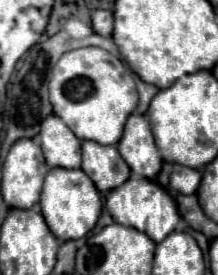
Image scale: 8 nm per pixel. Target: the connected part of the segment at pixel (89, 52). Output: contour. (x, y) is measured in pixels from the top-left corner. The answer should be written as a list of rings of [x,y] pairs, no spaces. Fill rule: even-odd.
[[[99,47],[67,51],[53,67],[49,81],[49,99],[53,113],[61,117],[77,137],[115,145],[121,139],[127,117],[137,107],[137,89],[129,69],[111,53]]]

